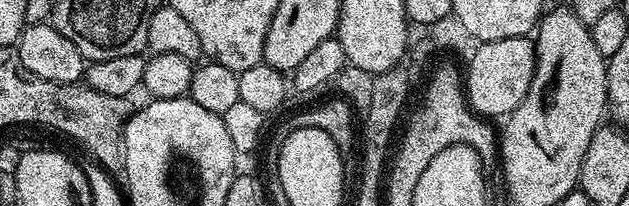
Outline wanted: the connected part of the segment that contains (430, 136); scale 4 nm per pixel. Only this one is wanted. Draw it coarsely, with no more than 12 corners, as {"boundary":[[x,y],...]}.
{"boundary":[[441,65],[399,145],[417,173],[452,145],[496,162],[492,124],[469,108],[462,70]]}

